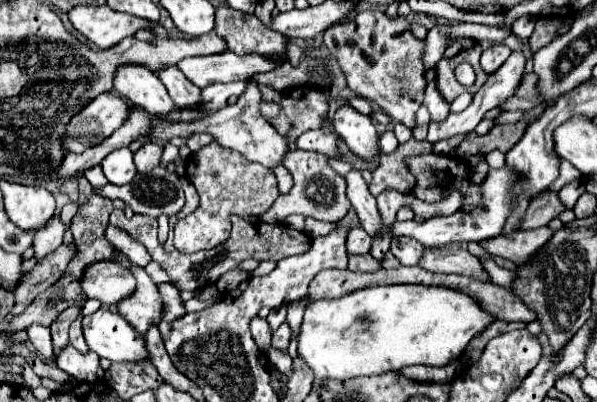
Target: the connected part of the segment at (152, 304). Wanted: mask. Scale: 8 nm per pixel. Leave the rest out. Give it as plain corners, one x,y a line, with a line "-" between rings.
131,266
131,274
135,274
137,286
135,294
131,298
123,298
117,306
117,314
123,316
137,332
143,332
149,328
151,322
161,320
161,296
157,292
155,282
147,276
147,272
141,266

